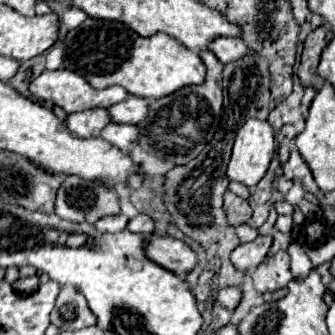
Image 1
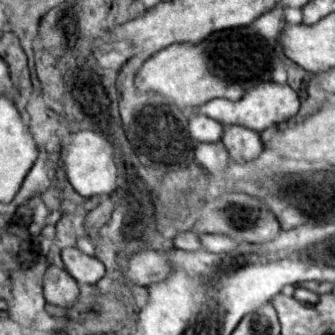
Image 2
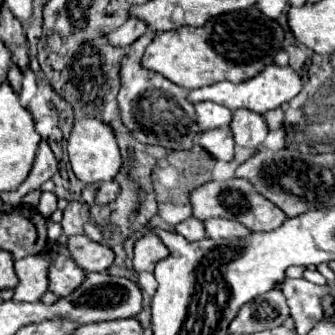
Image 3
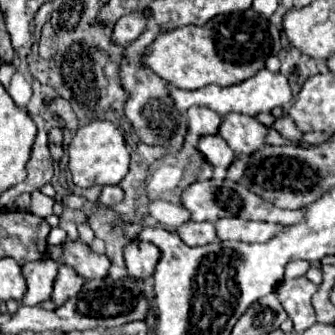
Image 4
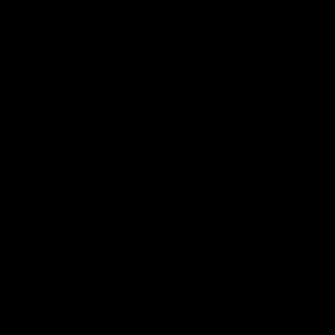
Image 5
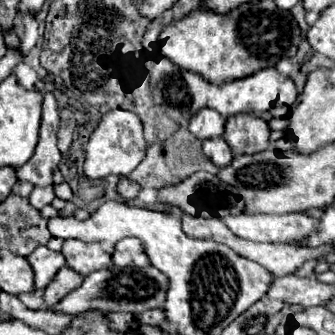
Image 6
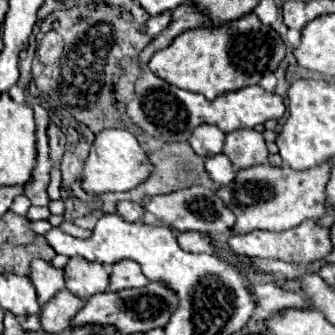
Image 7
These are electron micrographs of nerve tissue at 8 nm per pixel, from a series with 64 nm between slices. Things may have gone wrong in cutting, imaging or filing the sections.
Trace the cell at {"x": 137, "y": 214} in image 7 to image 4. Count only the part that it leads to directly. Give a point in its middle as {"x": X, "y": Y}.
{"x": 112, "y": 196}

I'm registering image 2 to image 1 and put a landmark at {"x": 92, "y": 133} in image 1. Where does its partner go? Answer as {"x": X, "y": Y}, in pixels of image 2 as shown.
{"x": 235, "y": 153}

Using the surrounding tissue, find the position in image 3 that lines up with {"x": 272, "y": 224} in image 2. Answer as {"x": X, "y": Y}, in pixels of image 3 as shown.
{"x": 272, "y": 211}

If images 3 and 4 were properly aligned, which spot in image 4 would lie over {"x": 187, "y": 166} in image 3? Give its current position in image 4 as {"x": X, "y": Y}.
{"x": 183, "y": 170}

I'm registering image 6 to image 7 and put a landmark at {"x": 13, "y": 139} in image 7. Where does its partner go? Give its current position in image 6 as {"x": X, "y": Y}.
{"x": 21, "y": 116}

